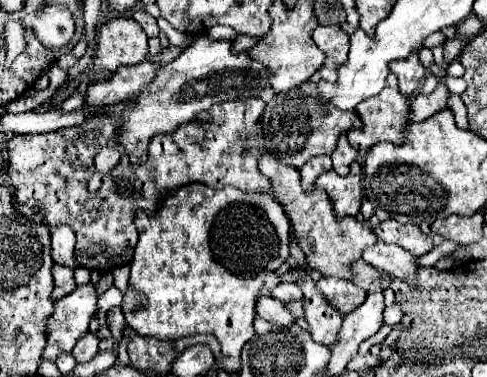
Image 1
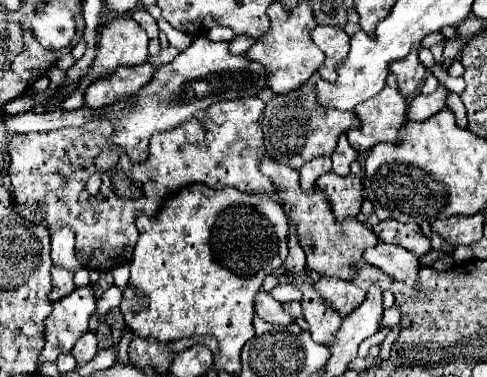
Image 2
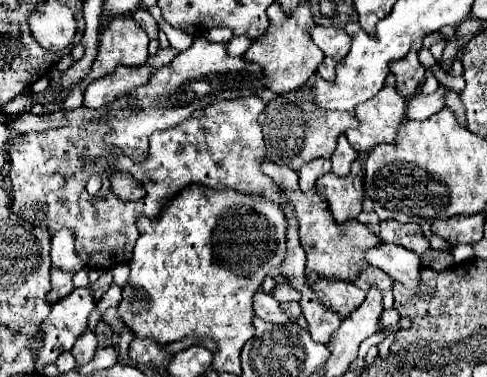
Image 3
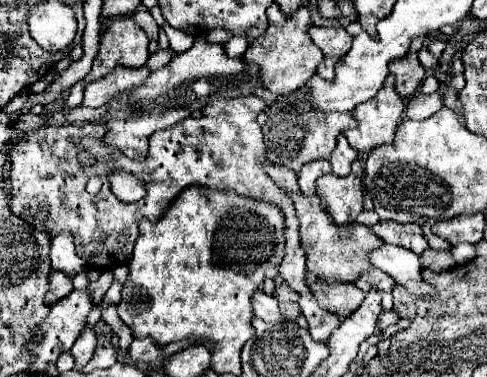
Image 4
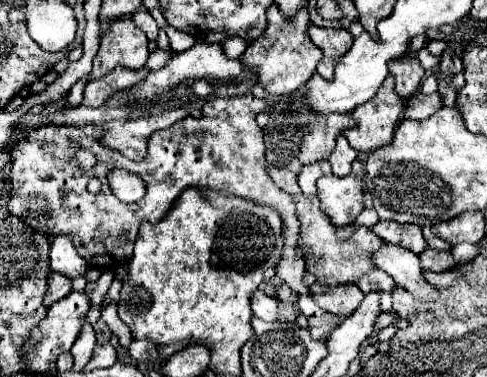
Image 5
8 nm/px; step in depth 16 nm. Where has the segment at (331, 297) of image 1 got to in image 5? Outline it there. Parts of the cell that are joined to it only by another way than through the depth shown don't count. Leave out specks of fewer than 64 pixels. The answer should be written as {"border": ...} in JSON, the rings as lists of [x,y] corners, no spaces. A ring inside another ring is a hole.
{"border":[[[312,284],[310,294],[314,296],[316,304],[338,316],[340,320],[348,318],[364,300],[364,292],[358,286],[320,286],[320,284]]]}

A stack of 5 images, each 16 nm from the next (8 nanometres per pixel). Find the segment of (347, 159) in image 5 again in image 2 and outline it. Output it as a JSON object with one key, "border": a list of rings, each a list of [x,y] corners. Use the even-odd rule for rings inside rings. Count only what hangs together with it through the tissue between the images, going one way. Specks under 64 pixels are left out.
{"border":[[[346,134],[338,138],[338,146],[330,158],[332,158],[332,172],[336,172],[338,176],[346,176],[350,172],[350,164],[358,158],[358,152],[348,144]]]}

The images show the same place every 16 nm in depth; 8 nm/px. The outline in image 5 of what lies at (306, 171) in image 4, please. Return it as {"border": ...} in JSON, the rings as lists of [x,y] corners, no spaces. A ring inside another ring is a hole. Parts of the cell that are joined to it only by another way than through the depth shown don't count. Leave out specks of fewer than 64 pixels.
{"border":[[[328,160],[316,162],[316,164],[308,164],[306,168],[302,168],[302,172],[298,174],[298,184],[304,196],[316,196],[316,180],[320,176],[330,174],[330,164]]]}

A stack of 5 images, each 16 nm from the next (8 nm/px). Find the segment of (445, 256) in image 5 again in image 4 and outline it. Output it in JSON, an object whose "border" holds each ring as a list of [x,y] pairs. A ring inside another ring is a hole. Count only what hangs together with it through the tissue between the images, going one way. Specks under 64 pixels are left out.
{"border":[[[432,248],[424,250],[420,254],[420,260],[422,260],[422,270],[432,270],[432,272],[444,272],[444,270],[456,266],[450,252],[438,252]]]}

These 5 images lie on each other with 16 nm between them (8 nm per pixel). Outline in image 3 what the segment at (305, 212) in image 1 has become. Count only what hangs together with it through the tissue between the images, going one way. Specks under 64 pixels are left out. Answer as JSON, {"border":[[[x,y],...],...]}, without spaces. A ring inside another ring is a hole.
{"border":[[[264,160],[264,172],[274,180],[274,184],[280,190],[284,190],[284,194],[294,204],[294,214],[300,222],[300,228],[298,228],[300,246],[306,252],[306,268],[310,272],[316,272],[320,278],[326,278],[326,280],[344,280],[344,282],[356,280],[358,274],[370,266],[364,260],[364,252],[368,252],[368,248],[374,248],[376,244],[380,244],[376,234],[368,226],[364,226],[356,220],[336,224],[334,218],[330,216],[328,208],[324,208],[326,204],[322,202],[320,194],[316,194],[316,196],[302,194],[300,186],[298,186],[298,174],[292,172],[290,168],[278,166],[270,160]],[[342,232],[346,232],[346,234],[342,234]]]}

